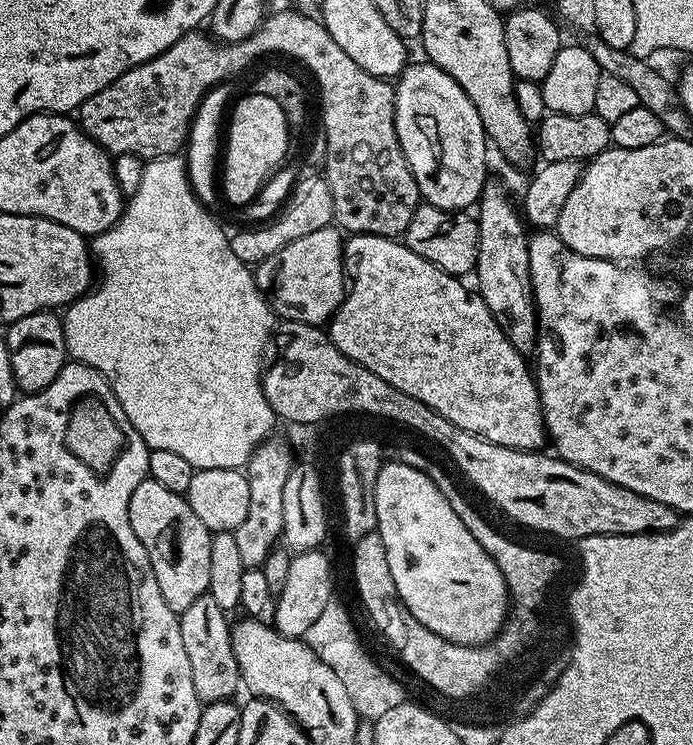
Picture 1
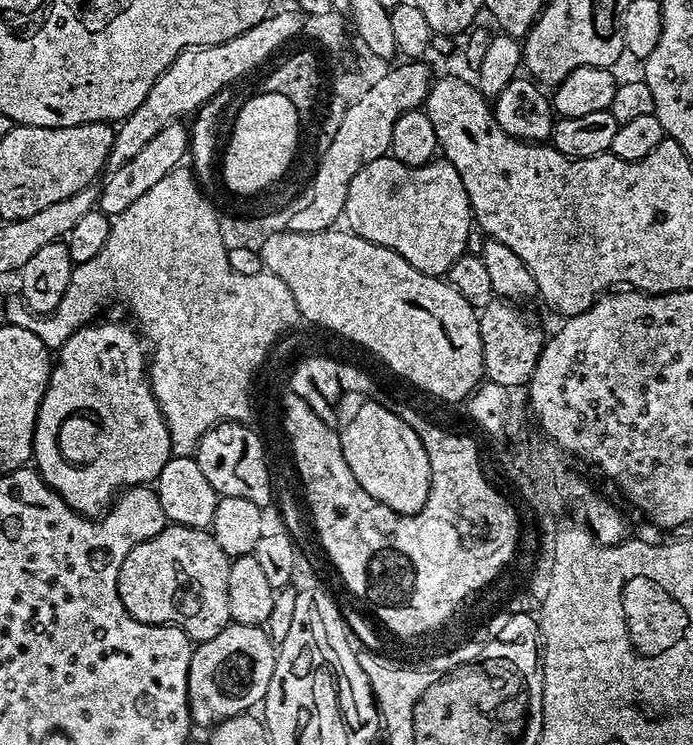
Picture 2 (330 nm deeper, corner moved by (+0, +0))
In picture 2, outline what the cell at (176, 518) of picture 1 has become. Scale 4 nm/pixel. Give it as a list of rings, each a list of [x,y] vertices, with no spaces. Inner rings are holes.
[[[169,523],[161,532],[154,534],[154,538],[133,546],[130,554],[126,554],[126,558],[118,570],[118,594],[122,598],[122,606],[126,606],[126,610],[131,616],[138,618],[138,622],[146,622],[147,624],[174,624],[177,628],[181,628],[188,635],[189,640],[193,642],[214,638],[223,628],[228,627],[232,620],[232,615],[230,614],[230,594],[228,593],[229,582],[230,558],[222,550],[222,546],[218,546],[218,542],[212,536],[211,531],[174,523]]]

